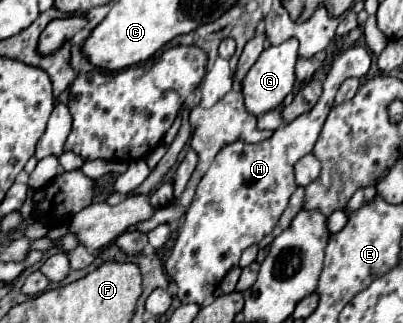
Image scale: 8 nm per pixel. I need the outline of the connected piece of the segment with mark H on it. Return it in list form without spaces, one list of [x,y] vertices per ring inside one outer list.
[[[365,46],[347,48],[331,62],[323,80],[323,94],[311,112],[299,116],[291,124],[279,126],[273,136],[263,142],[245,144],[237,140],[221,148],[213,168],[197,186],[193,204],[185,214],[185,224],[179,230],[171,256],[165,264],[169,278],[179,286],[177,298],[181,304],[207,302],[219,288],[223,276],[239,264],[241,252],[253,244],[259,244],[275,228],[279,216],[287,208],[291,194],[297,188],[293,166],[313,150],[325,116],[333,106],[337,88],[351,76],[365,76],[369,66],[371,54]]]

